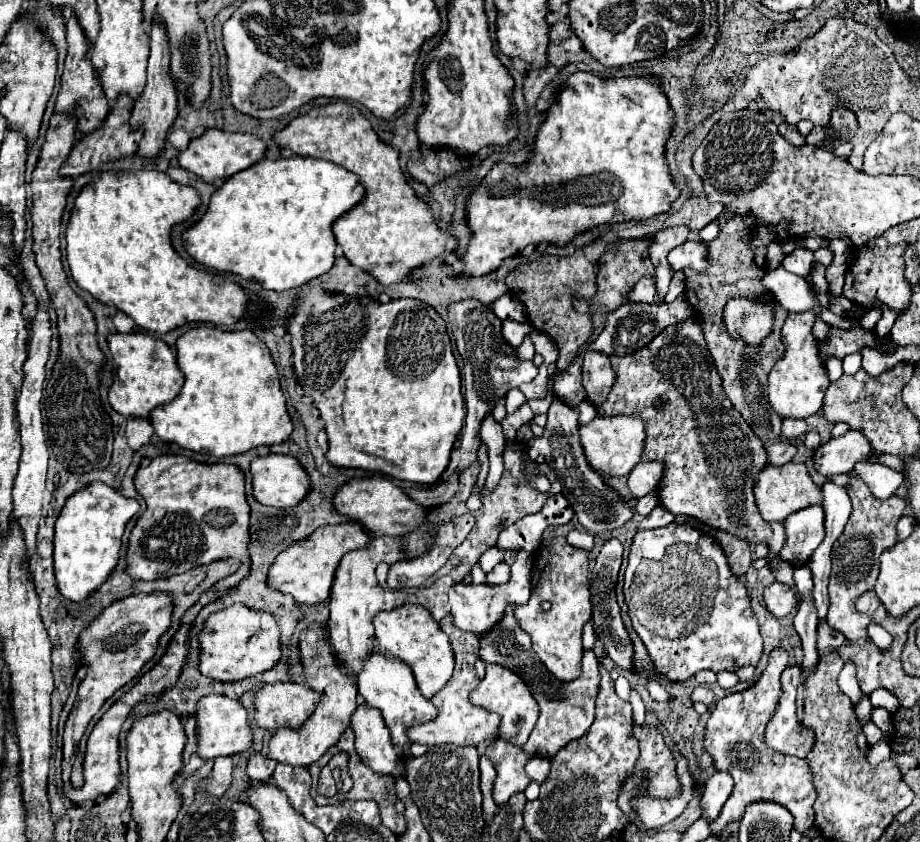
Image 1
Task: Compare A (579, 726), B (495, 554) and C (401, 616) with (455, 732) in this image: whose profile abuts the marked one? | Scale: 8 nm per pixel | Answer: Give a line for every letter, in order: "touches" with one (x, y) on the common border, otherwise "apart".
A: touches (478, 646)
B: apart
C: touches (453, 657)

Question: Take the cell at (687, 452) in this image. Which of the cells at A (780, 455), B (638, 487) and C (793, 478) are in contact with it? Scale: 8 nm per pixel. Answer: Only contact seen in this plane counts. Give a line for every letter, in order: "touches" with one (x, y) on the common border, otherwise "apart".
A: touches (766, 452)
B: touches (662, 471)
C: touches (754, 495)

